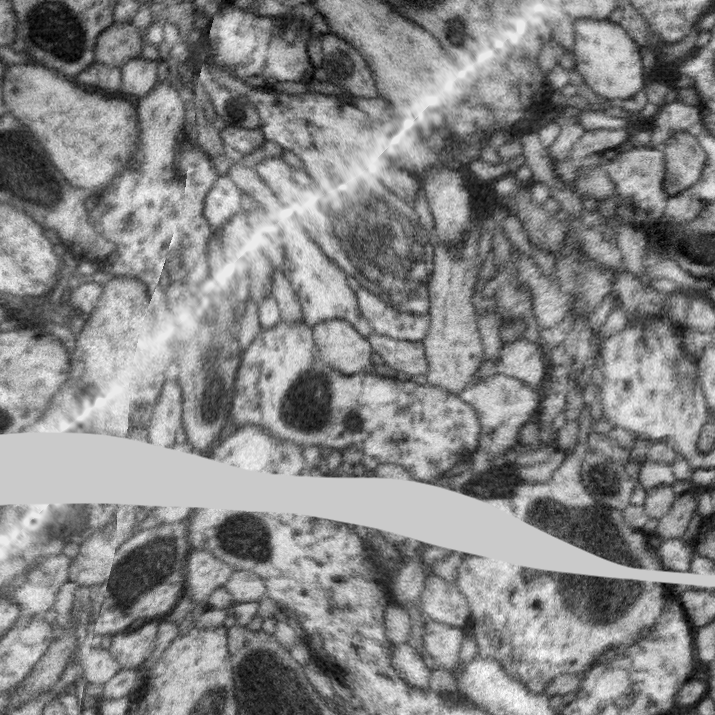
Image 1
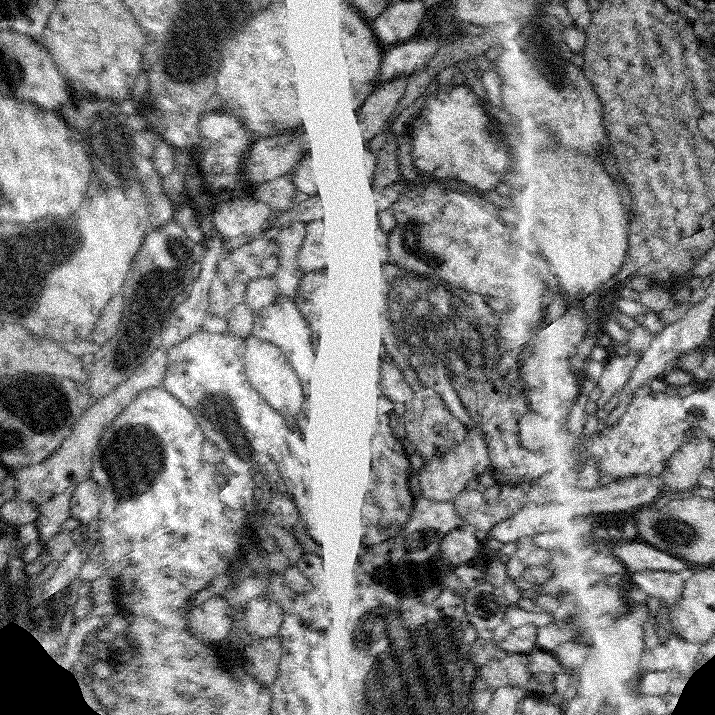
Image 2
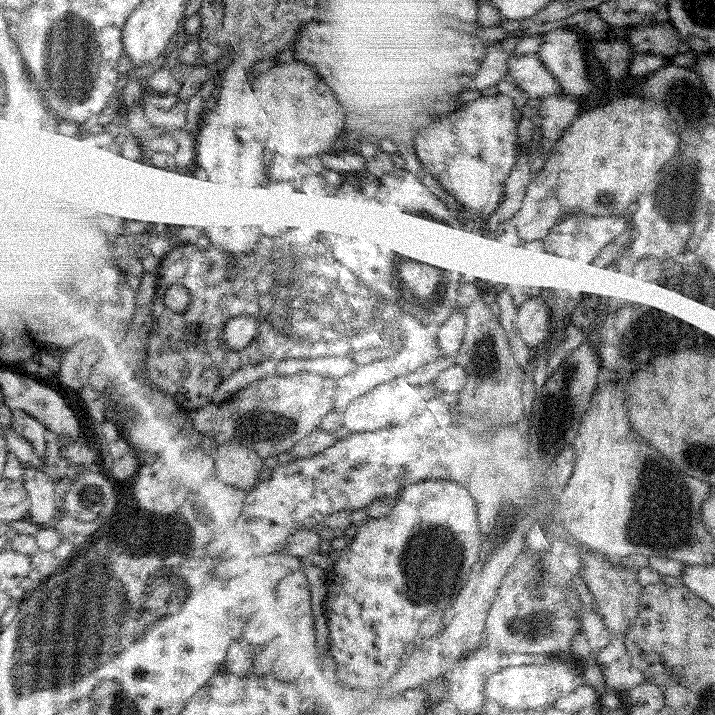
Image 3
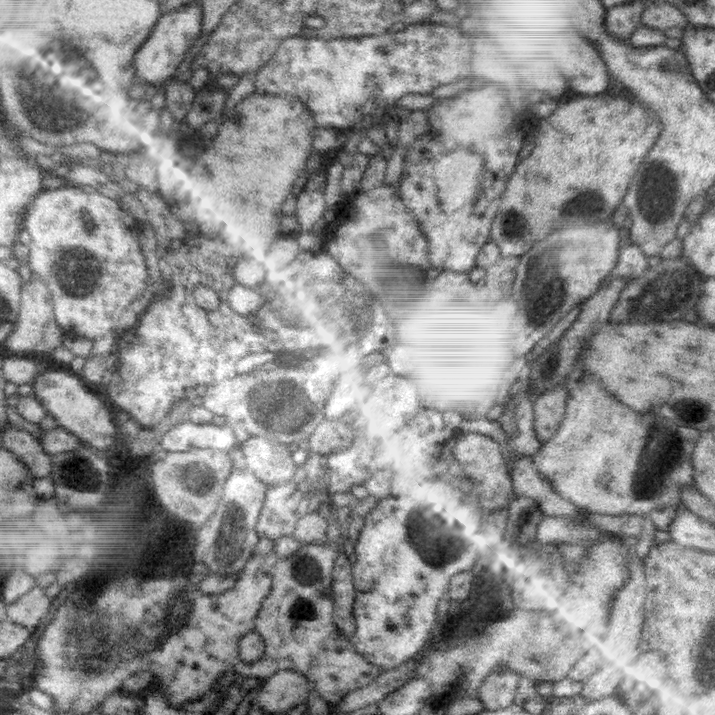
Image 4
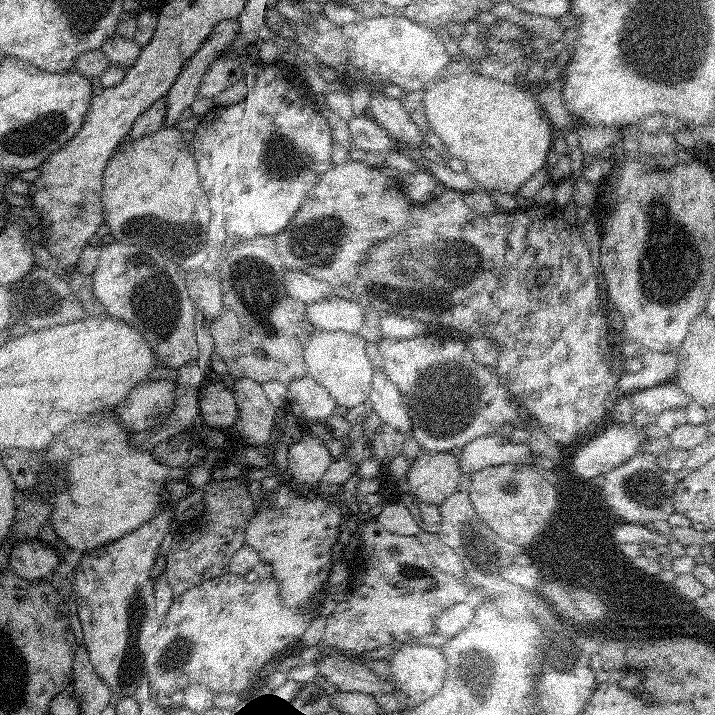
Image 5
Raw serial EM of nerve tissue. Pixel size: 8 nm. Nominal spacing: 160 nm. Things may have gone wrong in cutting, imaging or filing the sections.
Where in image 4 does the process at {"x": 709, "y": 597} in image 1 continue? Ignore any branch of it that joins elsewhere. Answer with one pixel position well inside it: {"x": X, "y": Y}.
{"x": 27, "y": 613}

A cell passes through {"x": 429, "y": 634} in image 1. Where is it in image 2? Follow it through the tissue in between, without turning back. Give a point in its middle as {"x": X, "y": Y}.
{"x": 263, "y": 617}

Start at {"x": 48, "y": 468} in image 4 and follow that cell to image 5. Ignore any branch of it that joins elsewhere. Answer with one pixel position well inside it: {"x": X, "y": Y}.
{"x": 701, "y": 455}

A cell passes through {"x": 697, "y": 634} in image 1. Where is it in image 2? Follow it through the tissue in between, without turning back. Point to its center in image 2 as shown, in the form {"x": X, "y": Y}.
{"x": 584, "y": 709}

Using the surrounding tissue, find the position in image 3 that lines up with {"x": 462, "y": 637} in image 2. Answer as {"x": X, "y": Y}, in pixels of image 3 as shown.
{"x": 87, "y": 546}

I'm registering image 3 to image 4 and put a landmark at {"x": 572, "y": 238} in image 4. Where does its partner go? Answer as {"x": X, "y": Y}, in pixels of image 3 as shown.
{"x": 591, "y": 237}

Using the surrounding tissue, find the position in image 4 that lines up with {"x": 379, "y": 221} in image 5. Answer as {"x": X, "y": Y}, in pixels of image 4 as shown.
{"x": 352, "y": 275}

